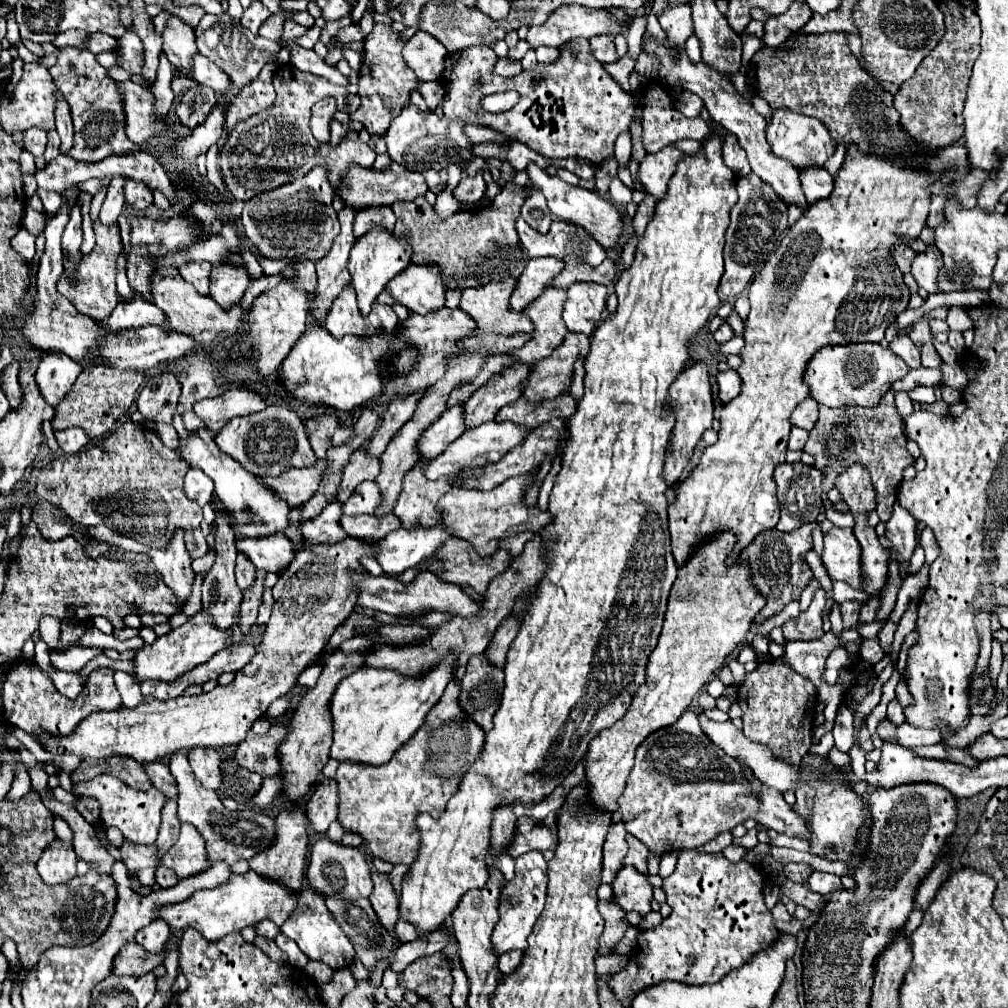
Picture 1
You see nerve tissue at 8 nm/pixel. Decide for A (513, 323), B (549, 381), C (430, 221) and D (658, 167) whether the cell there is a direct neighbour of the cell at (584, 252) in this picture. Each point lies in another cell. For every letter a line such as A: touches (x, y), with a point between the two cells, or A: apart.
A: apart
B: apart
C: touches (519, 238)
D: apart

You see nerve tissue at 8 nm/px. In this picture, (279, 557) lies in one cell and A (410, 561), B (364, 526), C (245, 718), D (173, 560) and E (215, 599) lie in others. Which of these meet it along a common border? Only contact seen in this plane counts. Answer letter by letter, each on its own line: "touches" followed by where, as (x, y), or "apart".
A: apart
B: apart
C: touches (290, 563)
D: apart
E: touches (235, 545)

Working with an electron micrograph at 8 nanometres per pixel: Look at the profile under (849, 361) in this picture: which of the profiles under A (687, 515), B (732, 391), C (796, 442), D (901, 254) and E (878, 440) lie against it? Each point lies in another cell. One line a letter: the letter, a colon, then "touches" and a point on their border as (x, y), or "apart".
A: touches (827, 346)
B: apart
C: apart
D: apart
E: touches (855, 404)

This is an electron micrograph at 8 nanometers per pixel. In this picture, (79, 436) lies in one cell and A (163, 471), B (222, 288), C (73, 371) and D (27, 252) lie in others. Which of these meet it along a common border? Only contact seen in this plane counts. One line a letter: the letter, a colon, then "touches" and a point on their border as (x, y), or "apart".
A: touches (78, 451)
B: apart
C: apart
D: apart

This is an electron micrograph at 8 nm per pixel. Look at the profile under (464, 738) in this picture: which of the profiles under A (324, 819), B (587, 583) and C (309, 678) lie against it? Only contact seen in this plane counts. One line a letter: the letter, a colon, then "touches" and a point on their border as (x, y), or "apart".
A: touches (338, 797)
B: touches (446, 803)
C: apart

